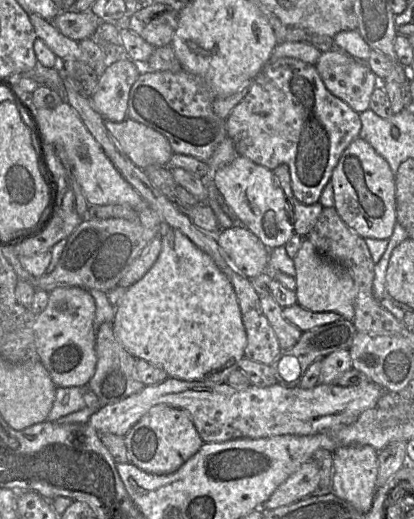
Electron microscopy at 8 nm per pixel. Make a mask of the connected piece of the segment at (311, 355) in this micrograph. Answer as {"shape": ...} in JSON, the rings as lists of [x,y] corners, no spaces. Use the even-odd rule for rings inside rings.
{"shape":[[[341,318],[302,333],[299,341],[290,349],[282,350],[270,365],[277,382],[297,386],[307,368],[316,360],[342,349],[350,349],[357,330],[352,321]],[[286,356],[296,357],[299,373],[292,373],[286,380],[280,372],[280,363]]]}

